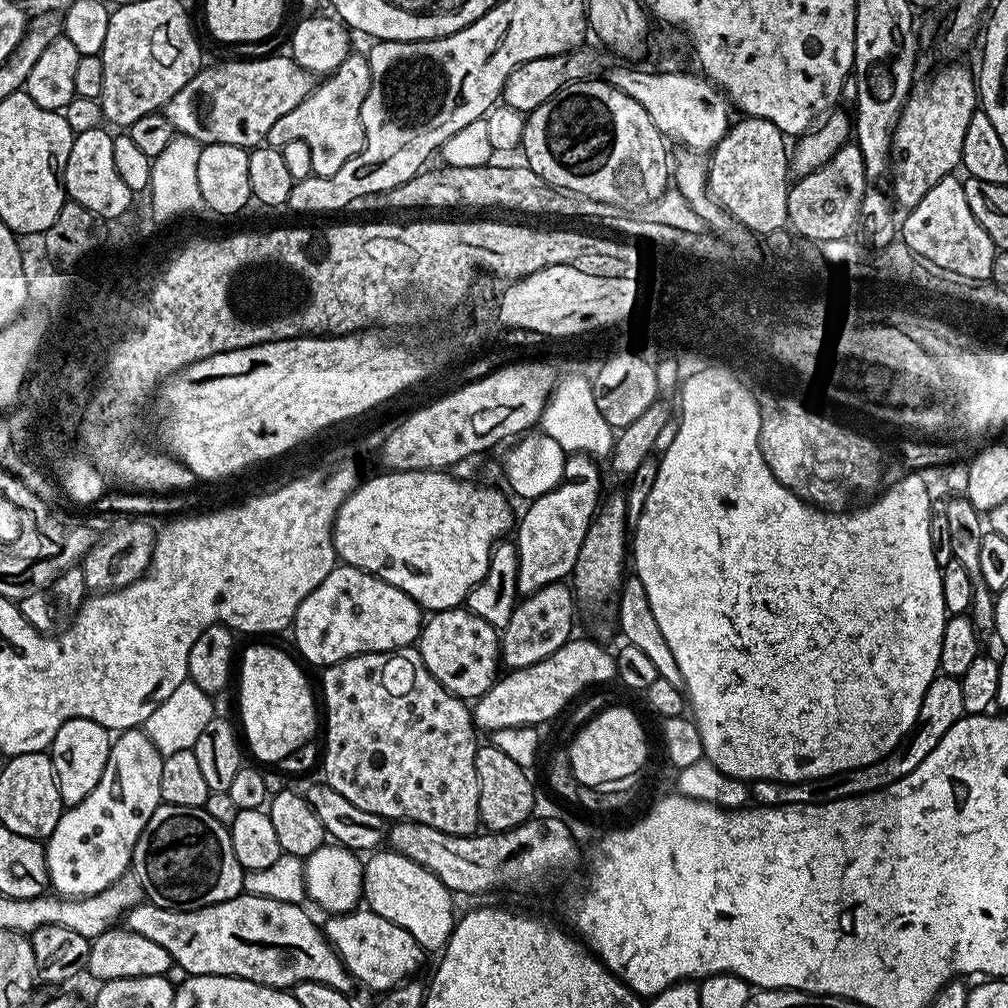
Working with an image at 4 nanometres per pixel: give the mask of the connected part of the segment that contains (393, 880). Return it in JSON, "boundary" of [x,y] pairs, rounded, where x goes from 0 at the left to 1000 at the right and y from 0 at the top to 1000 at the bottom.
{"boundary":[[[387,841],[370,844],[364,851],[359,886],[364,902],[410,927],[424,945],[442,940],[451,921],[452,906],[451,892],[441,877],[429,864]]]}

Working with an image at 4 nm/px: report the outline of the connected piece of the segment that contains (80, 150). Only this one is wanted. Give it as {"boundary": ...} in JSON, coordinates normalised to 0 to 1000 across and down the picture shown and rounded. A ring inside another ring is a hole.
{"boundary":[[[100,125],[93,129],[74,132],[69,145],[69,157],[65,157],[63,170],[63,189],[66,197],[77,200],[77,204],[85,204],[100,219],[118,219],[122,210],[130,204],[133,192],[125,181],[121,181],[117,168],[113,165],[112,132]]]}

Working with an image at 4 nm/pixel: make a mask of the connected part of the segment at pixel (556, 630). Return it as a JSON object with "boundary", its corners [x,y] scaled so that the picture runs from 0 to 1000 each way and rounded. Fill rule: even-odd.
{"boundary":[[[563,578],[538,581],[538,585],[527,587],[513,598],[506,609],[506,617],[498,625],[496,632],[496,654],[501,664],[530,661],[530,657],[538,657],[538,653],[546,653],[554,641],[568,634],[567,614],[573,606],[568,584]]]}

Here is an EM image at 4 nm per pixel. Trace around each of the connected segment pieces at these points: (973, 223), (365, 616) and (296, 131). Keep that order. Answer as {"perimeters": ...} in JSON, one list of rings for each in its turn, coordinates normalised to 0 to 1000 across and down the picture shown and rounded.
{"perimeters":[[[[945,173],[935,177],[931,185],[927,185],[920,190],[919,196],[911,200],[911,204],[900,207],[898,218],[895,218],[895,239],[903,248],[917,256],[921,256],[930,264],[935,264],[937,268],[945,269],[957,278],[979,279],[984,272],[986,256],[989,252],[989,245],[984,241],[982,232],[970,224],[970,216],[962,212],[962,204],[958,200],[956,191],[956,179],[951,174]]],[[[338,559],[329,564],[319,577],[300,597],[294,606],[294,612],[290,615],[288,630],[294,634],[294,643],[310,659],[314,659],[317,665],[327,659],[334,659],[348,651],[363,649],[364,647],[390,647],[396,643],[410,642],[417,634],[417,624],[423,614],[417,599],[407,593],[395,581],[387,581],[374,571],[368,571],[358,563],[348,563],[346,560]]],[[[353,55],[344,56],[339,65],[324,77],[318,78],[321,80],[318,83],[316,80],[309,93],[296,105],[292,105],[292,109],[288,109],[288,113],[280,113],[280,117],[268,125],[265,146],[280,148],[284,141],[304,141],[304,145],[308,145],[308,155],[317,155],[317,159],[321,159],[321,175],[331,173],[331,169],[339,169],[347,157],[358,151],[361,147],[361,126],[357,110],[369,84],[369,70],[364,55]]]]}

